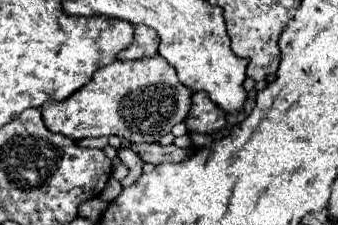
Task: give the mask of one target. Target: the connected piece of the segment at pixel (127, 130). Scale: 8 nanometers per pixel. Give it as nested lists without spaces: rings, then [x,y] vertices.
[[[160,54],[134,62],[114,60],[96,70],[92,80],[70,98],[42,104],[42,120],[48,130],[70,140],[114,134],[128,142],[158,142],[174,124],[184,122],[190,98],[192,90],[178,80],[176,70]]]

